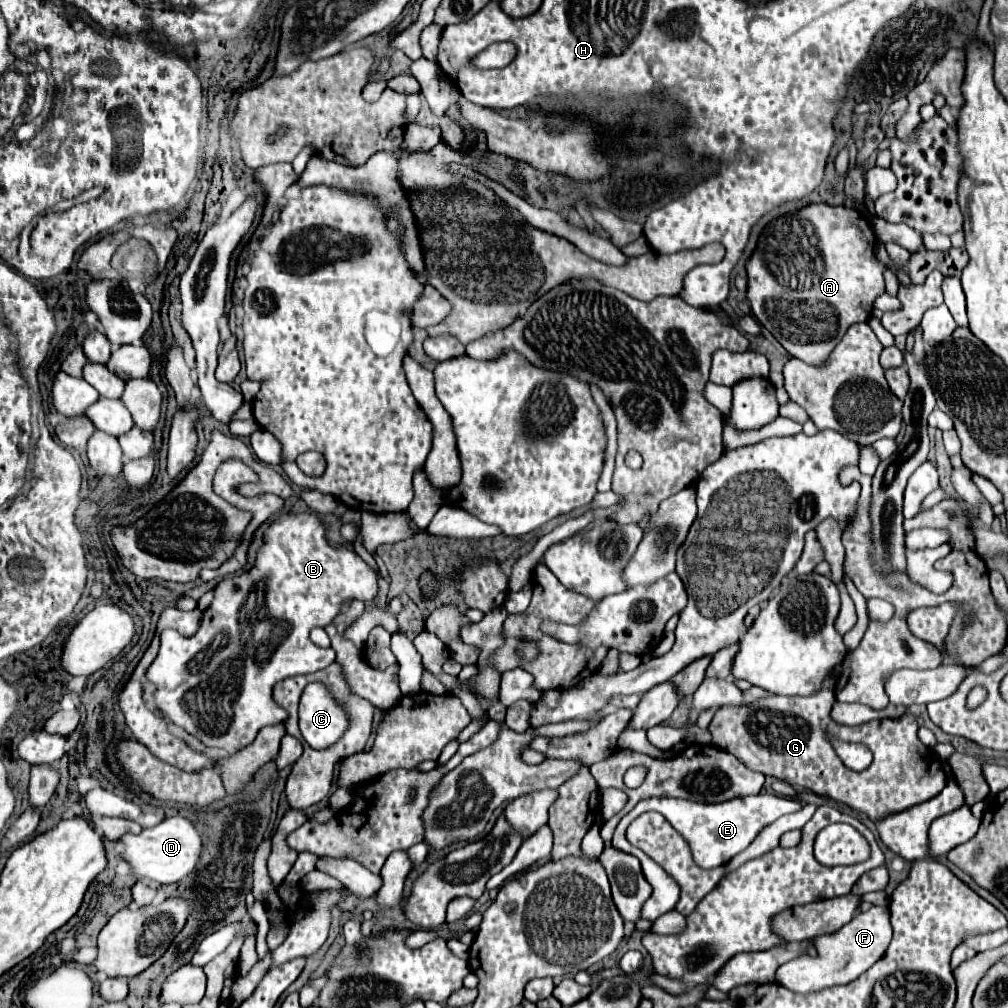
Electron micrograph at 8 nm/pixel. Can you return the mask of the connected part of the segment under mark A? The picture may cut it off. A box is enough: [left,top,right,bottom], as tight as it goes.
[747,202,885,366]

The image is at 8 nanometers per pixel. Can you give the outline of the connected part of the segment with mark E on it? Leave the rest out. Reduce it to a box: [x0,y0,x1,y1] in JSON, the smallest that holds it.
[613,794,801,868]

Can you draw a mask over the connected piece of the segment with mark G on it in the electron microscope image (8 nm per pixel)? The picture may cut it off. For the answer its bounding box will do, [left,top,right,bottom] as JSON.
[709,671,947,822]

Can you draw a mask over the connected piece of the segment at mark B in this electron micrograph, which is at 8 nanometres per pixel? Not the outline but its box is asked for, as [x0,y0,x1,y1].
[145,512,377,754]

